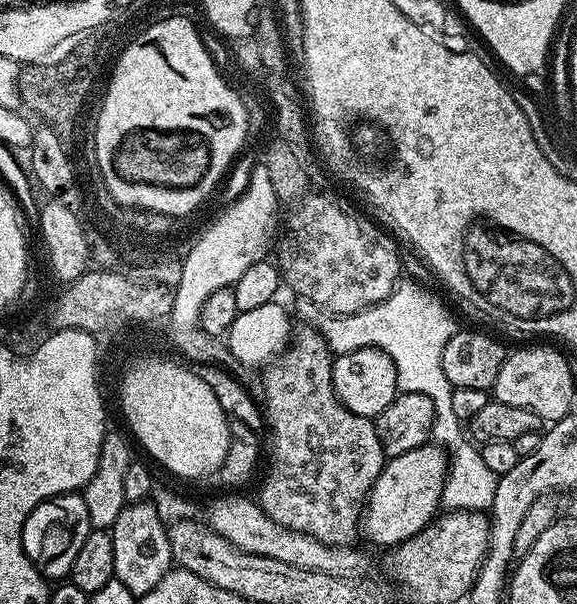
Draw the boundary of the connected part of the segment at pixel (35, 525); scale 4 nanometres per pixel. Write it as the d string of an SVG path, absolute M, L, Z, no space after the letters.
M66 491L48 497L35 507L35 511L29 513L25 526L21 528L23 551L42 577L57 583L68 578L71 563L75 563L75 555L79 555L79 547L83 547L90 531L84 496L77 491Z

